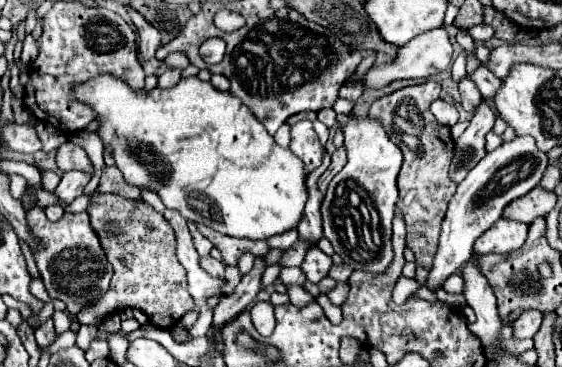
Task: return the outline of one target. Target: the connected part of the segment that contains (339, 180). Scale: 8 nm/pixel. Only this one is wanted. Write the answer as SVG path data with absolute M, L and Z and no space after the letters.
M338 114L338 122L342 124L348 162L334 176L322 200L324 236L332 242L334 252L342 256L346 266L354 270L366 270L366 272L384 272L386 264L390 264L392 260L392 218L394 218L394 208L398 200L396 178L402 166L402 152L394 142L390 142L388 132L378 118L372 118L368 114L364 118L358 118L352 114Z

